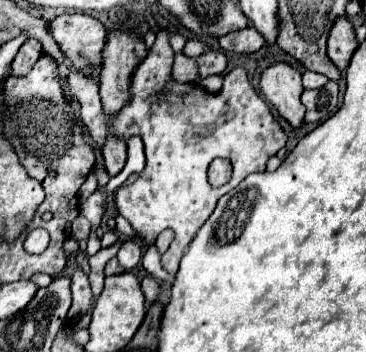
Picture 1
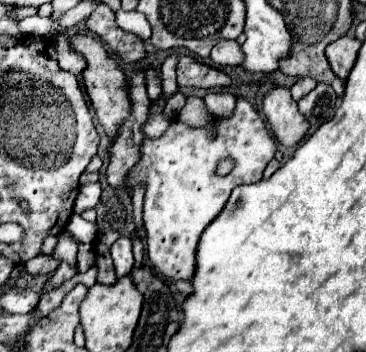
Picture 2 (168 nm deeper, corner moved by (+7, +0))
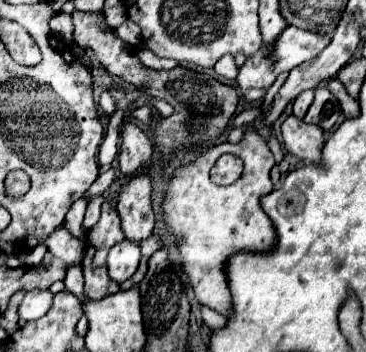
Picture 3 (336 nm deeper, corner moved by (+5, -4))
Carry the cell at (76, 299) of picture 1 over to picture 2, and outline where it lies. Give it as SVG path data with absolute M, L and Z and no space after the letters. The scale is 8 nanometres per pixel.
M60 234L54 254L58 254L60 260L66 260L68 264L76 266L76 250L78 250L78 242L74 238L68 238L68 236Z

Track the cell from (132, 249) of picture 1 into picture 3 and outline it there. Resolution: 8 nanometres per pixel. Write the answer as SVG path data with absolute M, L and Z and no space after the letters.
M124 240L124 242L118 242L116 246L112 246L110 254L108 254L108 276L114 280L114 282L124 282L128 280L136 268L140 264L140 248L138 244L130 242L130 240Z

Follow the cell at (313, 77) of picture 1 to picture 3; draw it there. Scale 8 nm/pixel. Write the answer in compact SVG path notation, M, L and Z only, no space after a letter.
M308 90L308 92L302 92L302 94L294 100L294 104L292 104L292 114L302 120L304 114L308 112L312 100L314 100L314 92L310 92L310 90Z

